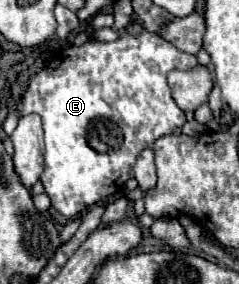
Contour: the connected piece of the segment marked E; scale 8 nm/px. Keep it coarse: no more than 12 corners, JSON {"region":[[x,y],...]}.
{"region":[[142,30],[70,46],[26,84],[52,208],[74,218],[186,122],[196,56]]}

